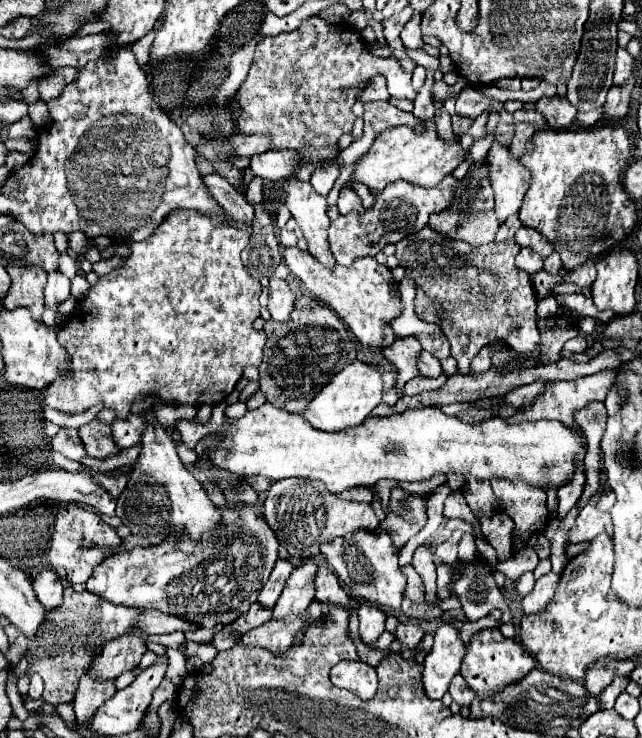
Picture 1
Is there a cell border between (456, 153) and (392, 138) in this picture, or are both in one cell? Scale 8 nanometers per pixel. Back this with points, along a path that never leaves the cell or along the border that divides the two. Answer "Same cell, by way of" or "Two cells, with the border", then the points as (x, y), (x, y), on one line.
Same cell, by way of (447, 156), (409, 155)

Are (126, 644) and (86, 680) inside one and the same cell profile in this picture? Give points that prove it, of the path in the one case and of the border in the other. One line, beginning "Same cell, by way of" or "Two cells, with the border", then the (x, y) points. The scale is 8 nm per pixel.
Two cells, with the border (101, 649), (99, 657), (97, 657), (94, 666), (90, 670), (90, 674), (96, 677), (96, 679), (115, 680)

